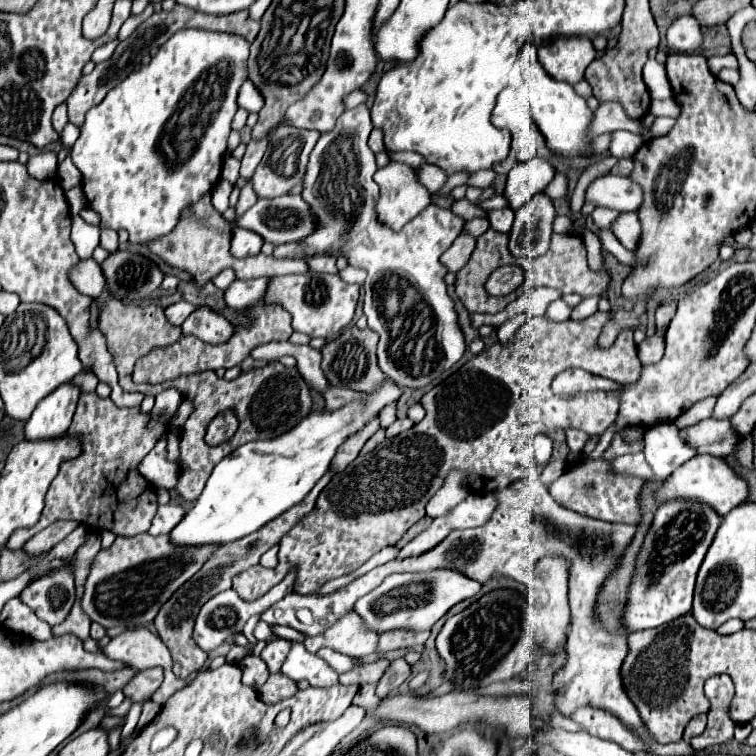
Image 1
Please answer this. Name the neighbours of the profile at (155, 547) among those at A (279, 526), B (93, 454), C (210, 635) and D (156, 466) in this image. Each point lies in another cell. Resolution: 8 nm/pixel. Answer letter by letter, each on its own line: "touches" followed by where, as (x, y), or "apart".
A: touches (185, 583)
B: touches (132, 535)
C: apart
D: apart

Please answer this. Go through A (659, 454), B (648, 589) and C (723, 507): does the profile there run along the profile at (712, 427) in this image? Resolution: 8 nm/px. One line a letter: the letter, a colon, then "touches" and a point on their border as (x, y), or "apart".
A: touches (688, 441)
B: apart
C: touches (712, 454)

